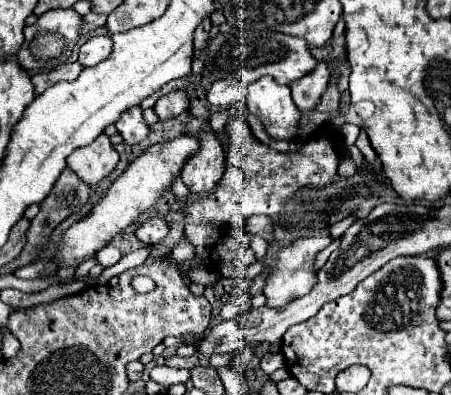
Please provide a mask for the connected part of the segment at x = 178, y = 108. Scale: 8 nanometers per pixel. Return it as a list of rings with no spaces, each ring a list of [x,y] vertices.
[[[182,90],[162,96],[154,106],[154,112],[158,114],[160,120],[172,120],[172,118],[180,116],[184,110],[188,110],[188,98]]]

